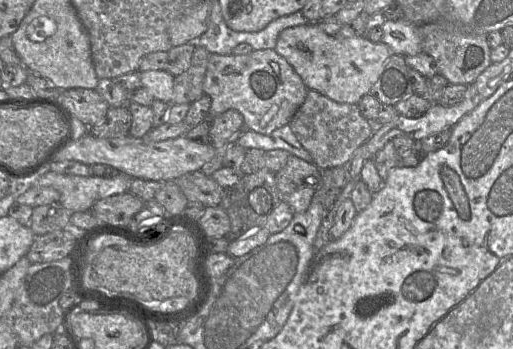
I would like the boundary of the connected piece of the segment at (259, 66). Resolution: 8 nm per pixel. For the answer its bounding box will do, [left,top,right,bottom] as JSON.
[203,49,308,135]

